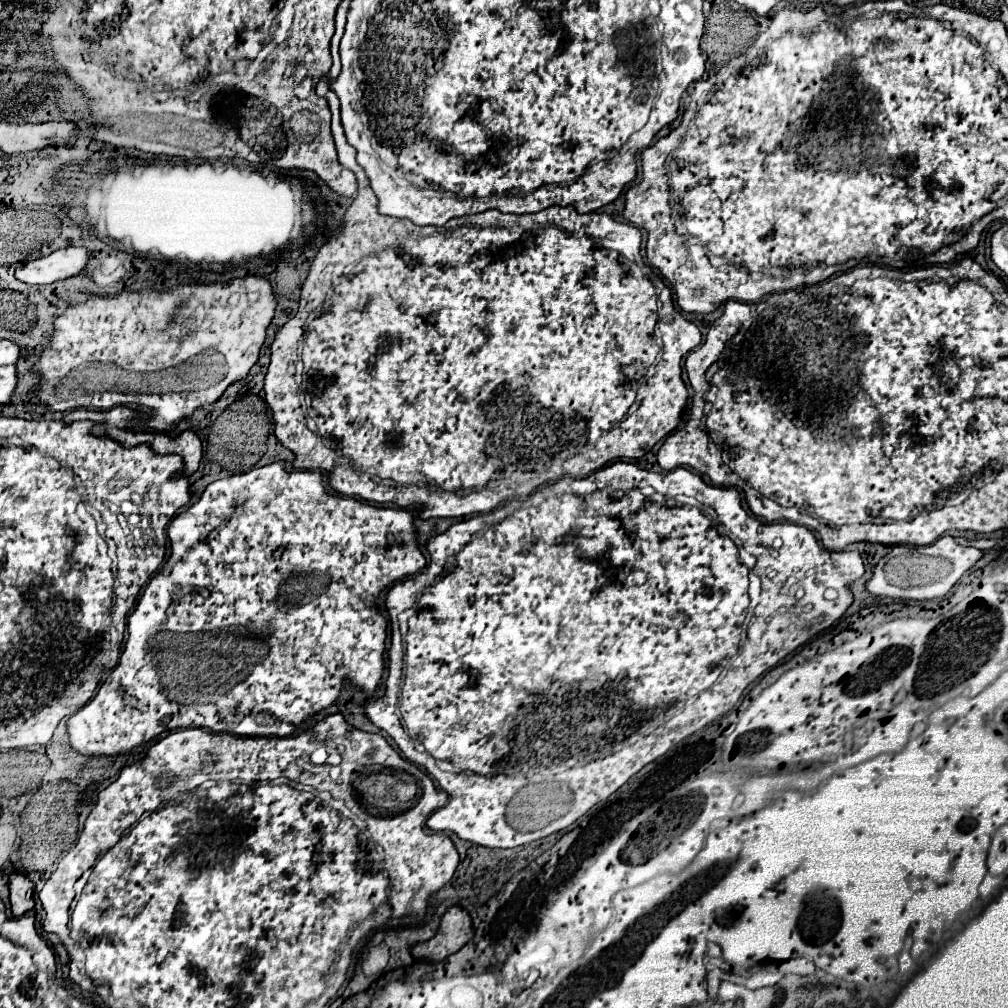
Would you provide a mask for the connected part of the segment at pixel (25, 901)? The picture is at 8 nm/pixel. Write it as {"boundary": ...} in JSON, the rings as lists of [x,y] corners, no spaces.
{"boundary":[[[16,873],[10,877],[10,903],[14,917],[22,917],[34,909],[34,883]]]}

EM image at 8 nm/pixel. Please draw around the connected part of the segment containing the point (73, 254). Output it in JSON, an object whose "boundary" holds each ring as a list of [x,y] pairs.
{"boundary":[[[64,247],[48,257],[28,263],[24,269],[16,271],[16,277],[30,285],[56,283],[82,273],[90,257],[92,253],[86,247]]]}

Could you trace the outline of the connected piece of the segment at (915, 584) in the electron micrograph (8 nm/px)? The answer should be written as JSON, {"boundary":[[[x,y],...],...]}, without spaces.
{"boundary":[[[944,535],[932,545],[924,547],[908,547],[896,545],[882,561],[878,561],[872,579],[866,583],[866,589],[872,595],[884,595],[894,599],[914,599],[914,601],[928,601],[940,599],[950,593],[954,583],[974,567],[978,559],[982,559],[984,551],[976,547],[964,547],[954,541],[954,537]]]}

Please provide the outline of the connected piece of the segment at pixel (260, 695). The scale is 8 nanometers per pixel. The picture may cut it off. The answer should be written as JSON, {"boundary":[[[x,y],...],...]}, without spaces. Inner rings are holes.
{"boundary":[[[278,461],[272,467],[264,465],[248,473],[232,475],[232,477],[210,483],[202,493],[202,497],[172,521],[168,529],[168,539],[172,541],[170,543],[172,551],[166,561],[166,567],[170,569],[170,573],[168,575],[156,573],[156,577],[152,577],[136,609],[130,615],[128,639],[118,665],[114,667],[110,677],[100,685],[96,697],[92,697],[78,713],[74,713],[68,719],[70,745],[80,755],[110,757],[110,755],[130,753],[132,749],[152,741],[162,733],[170,733],[174,729],[184,729],[194,725],[202,729],[210,729],[214,733],[286,737],[286,735],[292,735],[306,719],[334,705],[340,699],[340,693],[346,683],[358,687],[366,695],[374,695],[384,675],[384,653],[386,653],[386,631],[388,631],[388,621],[382,617],[376,601],[388,585],[394,585],[396,581],[406,579],[426,567],[426,559],[418,549],[418,531],[414,529],[414,511],[374,507],[374,505],[362,503],[356,497],[332,493],[324,483],[322,473],[300,471],[300,469],[294,469],[291,463],[286,465],[284,461]],[[310,587],[316,587],[322,593],[310,595]]]}

